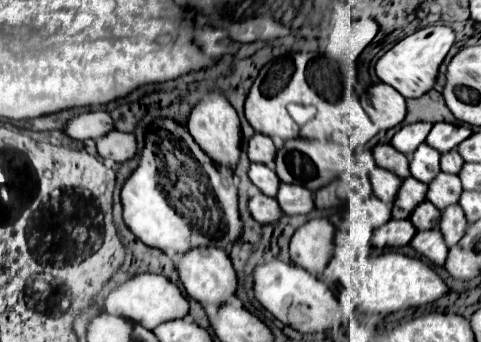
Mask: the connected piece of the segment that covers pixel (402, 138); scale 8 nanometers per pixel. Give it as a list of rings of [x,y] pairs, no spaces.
[[[414,122],[414,124],[406,124],[402,126],[390,140],[390,144],[402,152],[404,156],[410,156],[424,140],[426,140],[426,134],[430,132],[432,124],[430,122]]]

